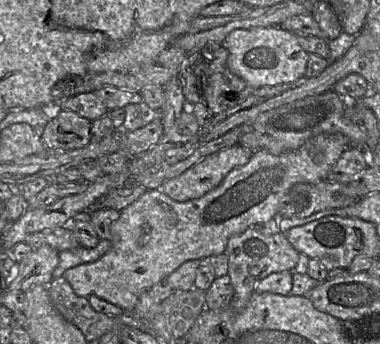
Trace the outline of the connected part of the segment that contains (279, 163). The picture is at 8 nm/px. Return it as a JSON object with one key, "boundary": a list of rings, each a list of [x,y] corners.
{"boundary":[[[335,133],[313,136],[298,149],[279,155],[271,154],[267,150],[253,151],[249,162],[232,170],[215,189],[198,199],[185,202],[174,201],[160,189],[147,190],[122,209],[119,218],[112,223],[110,249],[96,261],[70,268],[62,276],[77,296],[87,298],[89,295],[96,295],[119,306],[124,312],[131,312],[143,292],[168,277],[184,262],[206,260],[211,256],[223,254],[231,237],[258,223],[279,217],[279,210],[292,186],[297,183],[327,180],[333,166],[350,146],[344,135]]]}

